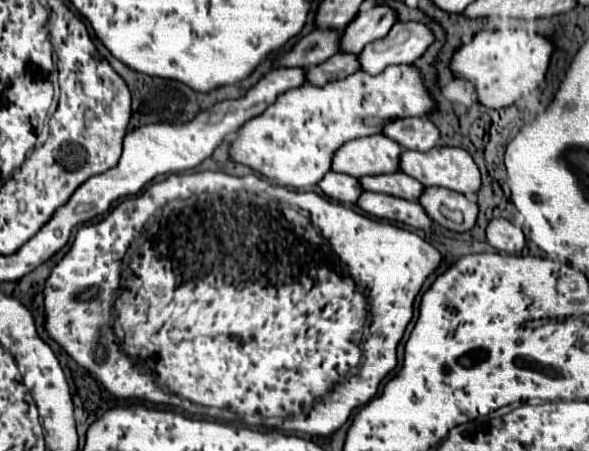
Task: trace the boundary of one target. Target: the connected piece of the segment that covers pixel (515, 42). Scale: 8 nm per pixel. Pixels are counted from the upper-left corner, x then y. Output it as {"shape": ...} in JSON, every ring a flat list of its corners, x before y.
{"shape":[[479,31,471,43,459,47,451,57,451,73,457,79,471,81,475,85,477,101,489,109,503,109,513,105,525,91,535,89,545,79,553,43,541,35,521,33,519,37,511,31,501,37,501,31]]}

